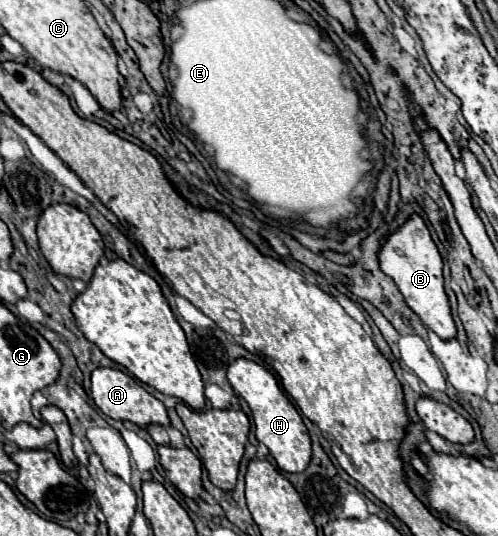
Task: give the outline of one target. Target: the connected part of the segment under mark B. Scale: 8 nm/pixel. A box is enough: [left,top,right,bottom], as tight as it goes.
[378,214,456,340]

